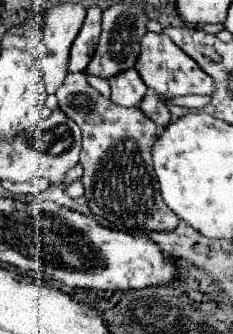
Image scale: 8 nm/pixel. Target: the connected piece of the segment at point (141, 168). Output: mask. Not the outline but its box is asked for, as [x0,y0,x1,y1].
[56,72,180,234]

